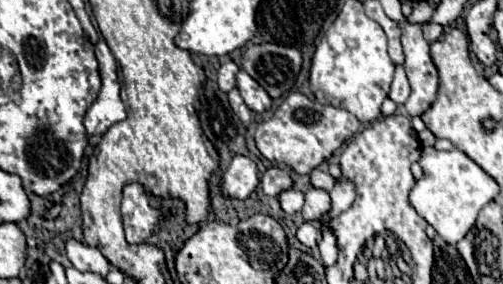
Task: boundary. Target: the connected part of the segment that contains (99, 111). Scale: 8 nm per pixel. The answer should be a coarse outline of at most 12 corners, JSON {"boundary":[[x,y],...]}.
{"boundary":[[95,43],[101,91],[85,115],[89,135],[127,117],[119,97],[115,59]]}

